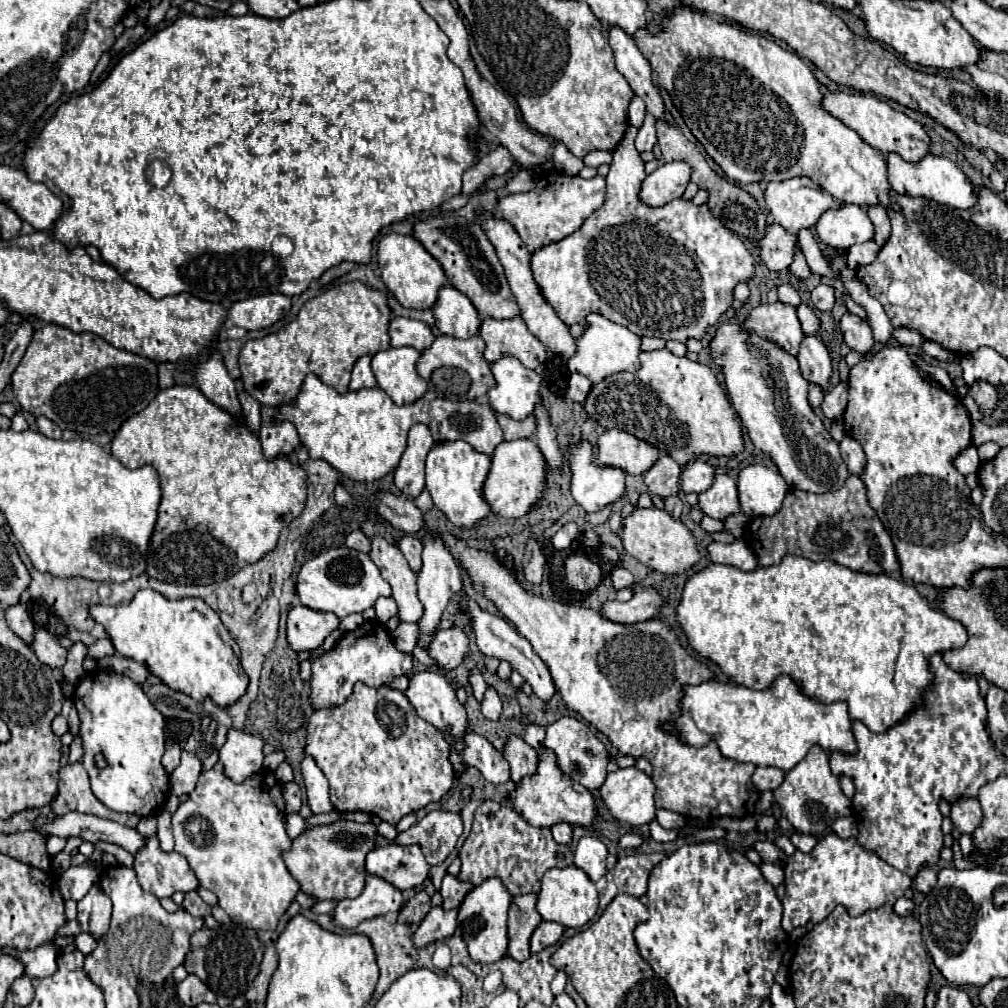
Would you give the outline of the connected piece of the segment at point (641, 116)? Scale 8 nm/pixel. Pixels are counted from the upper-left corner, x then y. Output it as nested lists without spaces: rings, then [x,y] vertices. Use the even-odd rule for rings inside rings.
[[[635,96],[629,104],[629,124],[635,126],[635,128],[641,128],[643,120],[645,120],[645,114],[647,114],[647,110],[645,110],[643,100],[639,96]]]

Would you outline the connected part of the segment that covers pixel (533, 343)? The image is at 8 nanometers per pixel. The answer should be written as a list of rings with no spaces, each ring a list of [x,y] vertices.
[[[519,316],[511,320],[483,318],[479,336],[487,344],[483,356],[489,364],[499,360],[499,356],[515,356],[525,368],[531,370],[541,368],[547,362],[545,346],[527,330]]]

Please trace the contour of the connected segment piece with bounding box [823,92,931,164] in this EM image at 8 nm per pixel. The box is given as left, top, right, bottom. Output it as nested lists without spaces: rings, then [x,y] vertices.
[[[825,92],[823,94],[823,108],[839,118],[843,124],[853,128],[869,146],[877,148],[881,154],[883,152],[895,152],[903,156],[903,160],[917,164],[923,160],[923,156],[929,154],[931,148],[931,138],[925,132],[925,128],[905,116],[903,112],[891,108],[887,102],[875,98],[873,94],[851,94],[851,92]]]

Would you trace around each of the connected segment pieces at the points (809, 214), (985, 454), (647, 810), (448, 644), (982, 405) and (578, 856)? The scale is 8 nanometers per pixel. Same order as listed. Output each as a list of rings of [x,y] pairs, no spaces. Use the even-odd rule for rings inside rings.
[[[789,178],[783,182],[769,182],[765,188],[765,202],[775,222],[781,224],[791,234],[797,234],[801,228],[813,228],[815,220],[819,220],[819,216],[827,212],[827,208],[831,210],[841,208],[841,202],[837,198],[833,198],[825,190],[817,190],[815,182],[811,182],[809,178]]]
[[[987,442],[987,444],[981,444],[977,450],[979,450],[979,458],[981,460],[993,460],[999,454],[1001,446],[995,444],[995,442]]]
[[[619,768],[607,774],[599,792],[609,812],[621,822],[641,826],[655,818],[655,784],[637,768]]]
[[[451,626],[447,630],[439,630],[429,646],[429,656],[437,660],[439,668],[453,670],[457,668],[469,652],[469,636],[461,626]]]
[[[975,382],[971,388],[969,388],[975,404],[979,406],[979,412],[983,416],[991,416],[993,410],[997,408],[997,402],[999,402],[999,394],[997,394],[997,388],[989,382]]]
[[[585,836],[579,840],[575,848],[575,866],[581,868],[593,882],[597,882],[605,874],[605,858],[607,848],[601,840],[593,836]]]

